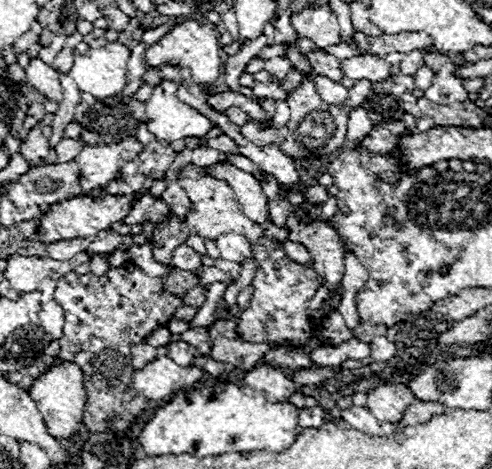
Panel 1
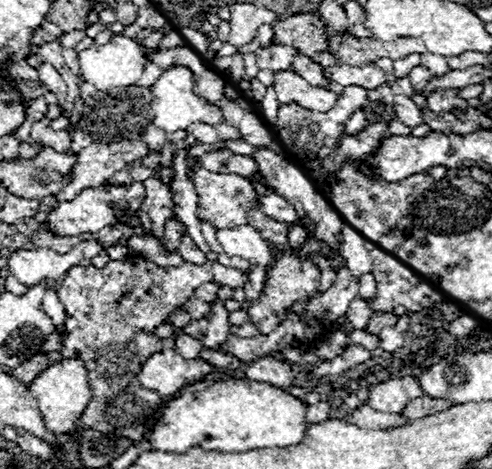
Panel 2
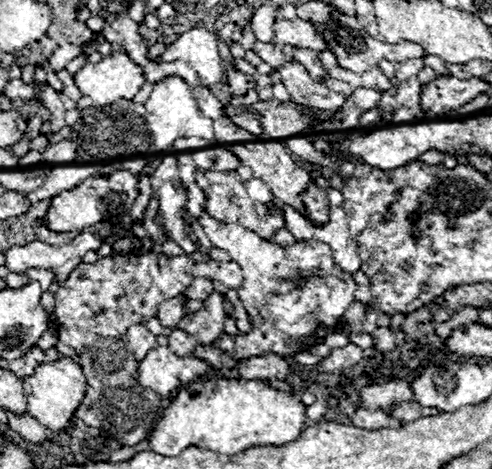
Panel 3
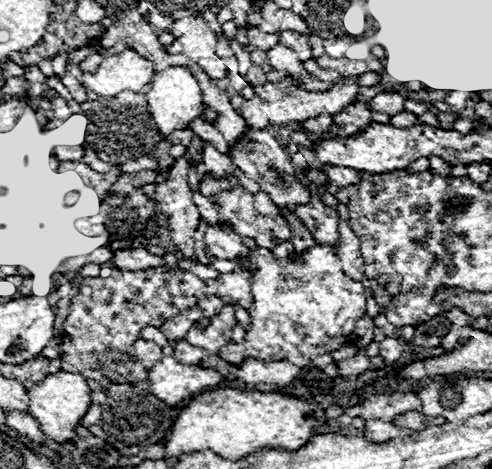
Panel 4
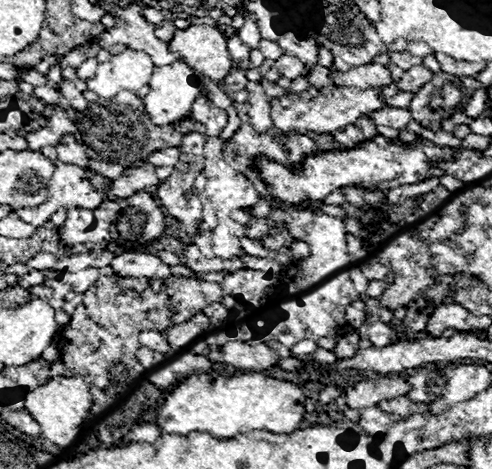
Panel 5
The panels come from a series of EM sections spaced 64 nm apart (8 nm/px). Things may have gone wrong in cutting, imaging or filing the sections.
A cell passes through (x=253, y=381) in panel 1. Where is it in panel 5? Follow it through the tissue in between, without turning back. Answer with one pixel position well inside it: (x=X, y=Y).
(x=258, y=357)

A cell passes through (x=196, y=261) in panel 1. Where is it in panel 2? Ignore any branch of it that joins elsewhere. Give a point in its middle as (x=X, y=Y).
(x=190, y=253)

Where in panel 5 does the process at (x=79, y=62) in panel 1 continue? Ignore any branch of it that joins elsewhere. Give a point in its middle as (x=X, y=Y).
(x=131, y=71)

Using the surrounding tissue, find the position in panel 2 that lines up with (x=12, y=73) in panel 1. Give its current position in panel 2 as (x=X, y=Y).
(x=17, y=68)

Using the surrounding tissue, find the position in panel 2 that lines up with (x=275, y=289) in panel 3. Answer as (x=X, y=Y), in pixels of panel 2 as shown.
(x=281, y=290)

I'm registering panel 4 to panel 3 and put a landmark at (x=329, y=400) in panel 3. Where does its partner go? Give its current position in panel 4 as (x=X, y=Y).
(x=336, y=410)

